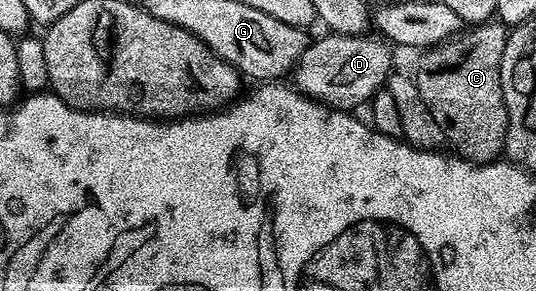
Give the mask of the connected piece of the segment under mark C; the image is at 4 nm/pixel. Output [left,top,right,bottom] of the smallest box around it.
[413,21,508,165]

